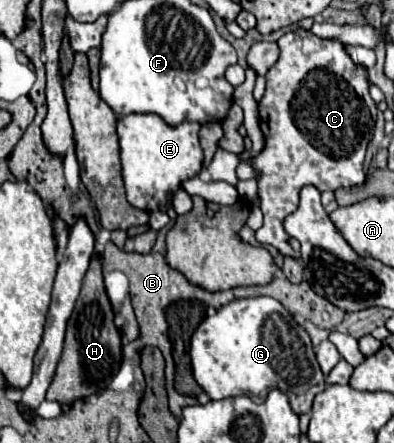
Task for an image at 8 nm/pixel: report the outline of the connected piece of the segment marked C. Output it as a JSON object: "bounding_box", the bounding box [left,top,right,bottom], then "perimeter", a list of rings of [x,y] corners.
{"bounding_box":[251,30,377,258],"perimeter":[[[293,30],[283,34],[279,40],[279,60],[275,66],[269,68],[265,80],[265,96],[259,102],[259,118],[261,118],[261,132],[265,136],[263,150],[251,158],[253,170],[257,170],[257,184],[259,184],[259,204],[263,210],[263,226],[255,232],[261,244],[275,246],[285,258],[299,258],[291,244],[289,234],[285,234],[283,218],[297,208],[299,190],[305,184],[313,184],[319,192],[337,190],[337,188],[351,188],[365,180],[363,160],[367,142],[373,136],[377,104],[369,96],[369,82],[365,76],[365,68],[351,62],[343,44],[337,40],[321,40],[309,30]]]}

